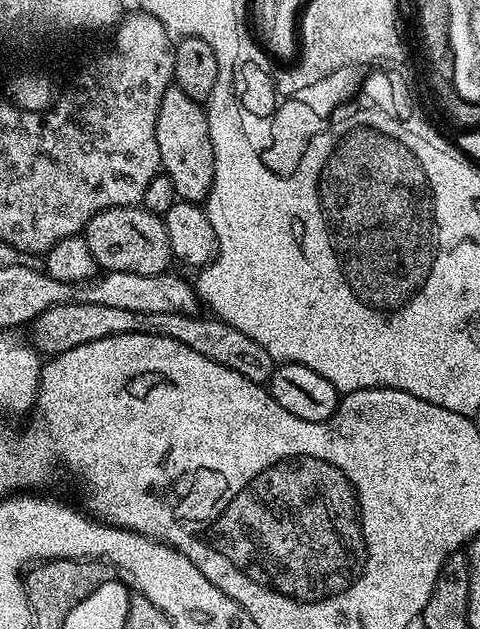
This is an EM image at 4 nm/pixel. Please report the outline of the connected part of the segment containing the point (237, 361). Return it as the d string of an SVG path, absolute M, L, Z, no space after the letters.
M155 312L157 318L145 318L141 326L145 326L145 334L158 334L167 336L173 340L179 340L179 344L187 344L199 352L199 356L207 356L207 360L215 360L215 364L223 364L223 368L231 368L231 372L239 372L239 376L247 376L247 380L268 383L273 374L274 360L251 336L243 336L239 328L231 328L231 324L222 322L216 316L201 318L197 314L180 314L179 312Z

